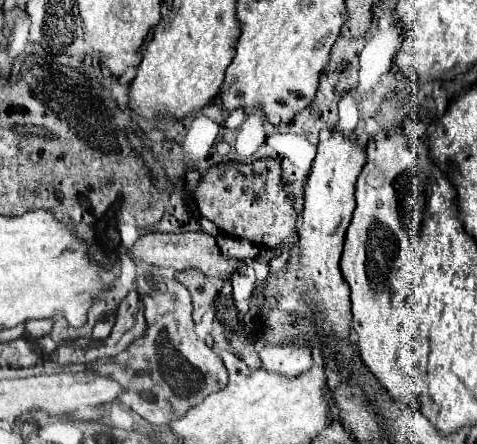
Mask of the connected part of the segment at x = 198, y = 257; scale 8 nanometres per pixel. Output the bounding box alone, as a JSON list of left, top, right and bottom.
[128,232,236,282]

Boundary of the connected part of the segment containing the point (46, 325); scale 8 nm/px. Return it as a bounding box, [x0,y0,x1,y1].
[24,320,52,340]

